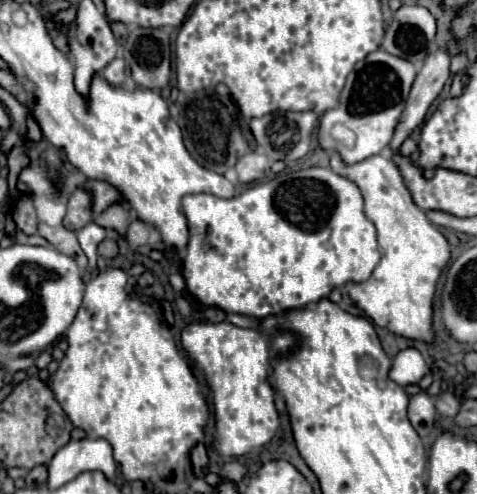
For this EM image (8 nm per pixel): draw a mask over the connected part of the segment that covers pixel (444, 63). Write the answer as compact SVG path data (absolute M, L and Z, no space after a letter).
M437 49L435 53L431 53L425 59L425 65L419 71L419 75L411 87L411 93L405 103L405 111L401 113L401 119L395 127L393 139L389 143L389 149L393 153L397 153L401 143L425 121L425 115L427 115L431 103L437 99L445 81L451 75L449 63L451 63L451 57L447 55L445 49Z

